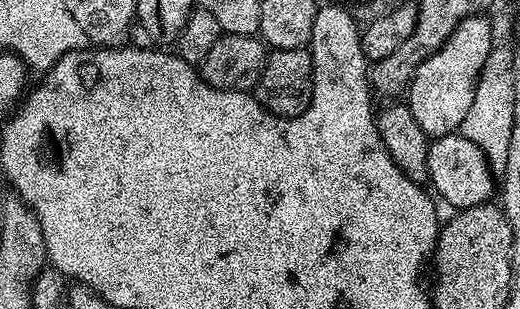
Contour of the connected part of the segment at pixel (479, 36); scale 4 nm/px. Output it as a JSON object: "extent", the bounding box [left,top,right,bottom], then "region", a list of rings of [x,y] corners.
{"extent":[404,16,496,139],"region":[[[486,16],[466,18],[452,32],[452,36],[412,76],[408,89],[404,94],[405,105],[410,107],[412,116],[416,116],[416,124],[426,133],[427,139],[443,138],[449,134],[457,134],[461,124],[471,108],[476,96],[478,77],[481,76],[485,61],[494,49],[496,42],[494,30]]]}

